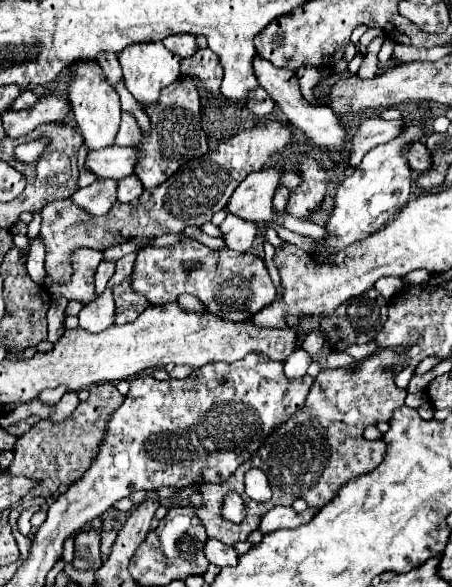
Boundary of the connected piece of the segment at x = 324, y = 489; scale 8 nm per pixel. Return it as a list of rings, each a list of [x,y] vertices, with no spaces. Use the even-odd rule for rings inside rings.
[[[401,346],[401,350],[377,350],[351,368],[321,370],[309,390],[305,406],[293,414],[289,422],[279,426],[261,444],[261,450],[257,450],[249,462],[241,464],[225,484],[199,486],[205,506],[197,510],[197,516],[203,522],[207,534],[223,544],[233,544],[237,540],[245,540],[257,528],[261,514],[265,514],[265,504],[245,496],[241,476],[249,468],[259,468],[267,474],[273,490],[269,506],[291,506],[297,498],[303,498],[307,506],[313,508],[325,506],[351,478],[375,470],[385,456],[385,442],[365,440],[363,430],[369,424],[377,424],[381,420],[389,422],[393,410],[403,404],[407,391],[395,384],[395,376],[397,370],[403,370],[405,366],[405,346]],[[229,492],[241,494],[245,502],[247,512],[245,522],[241,524],[225,522],[225,518],[221,518],[221,502]]]

